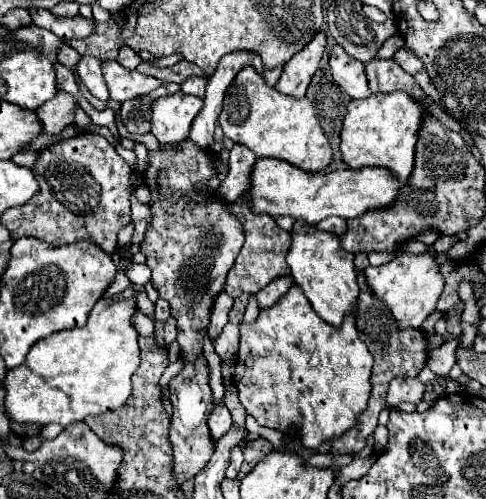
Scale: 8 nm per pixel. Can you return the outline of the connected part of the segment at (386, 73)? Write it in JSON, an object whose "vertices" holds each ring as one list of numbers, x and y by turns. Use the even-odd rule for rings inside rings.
{"vertices":[[373,58,371,62,365,64,365,74,367,80,371,82,371,92,393,92,393,90,405,90,411,94,415,100,423,104,423,90,415,84,411,74,407,74,395,60,379,60]]}

